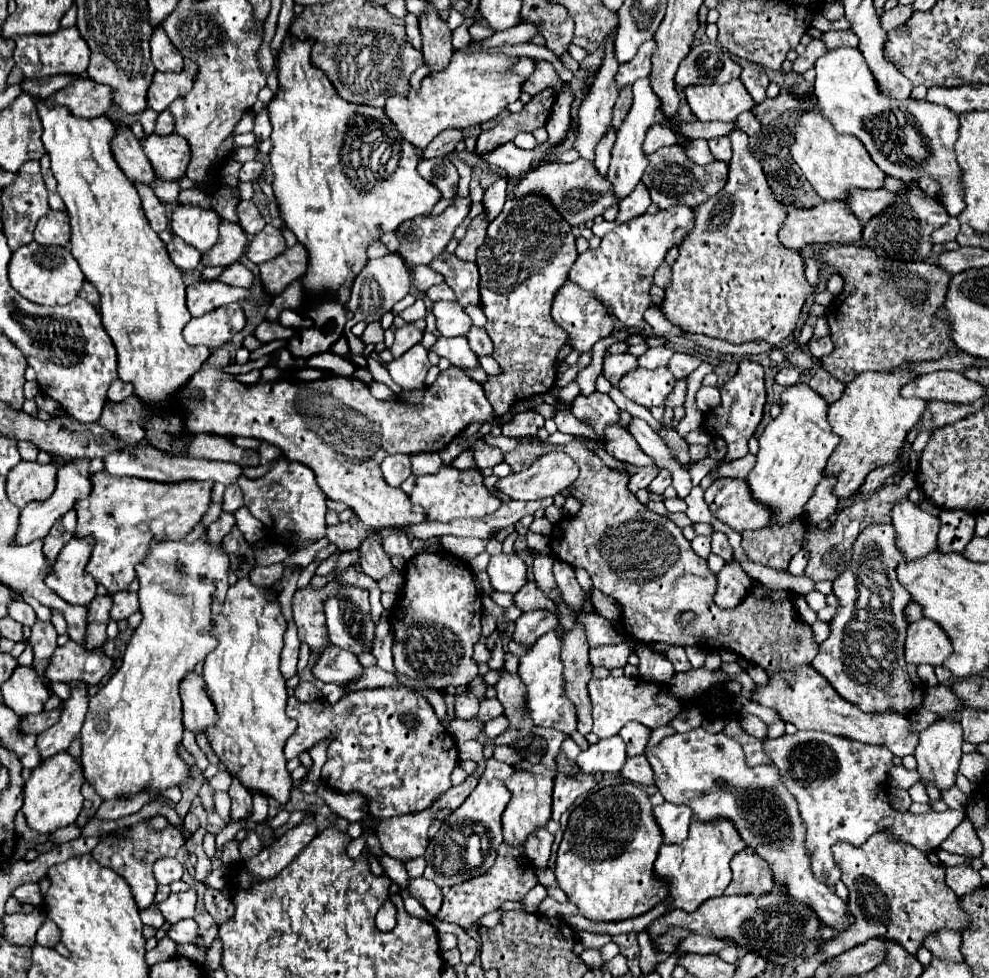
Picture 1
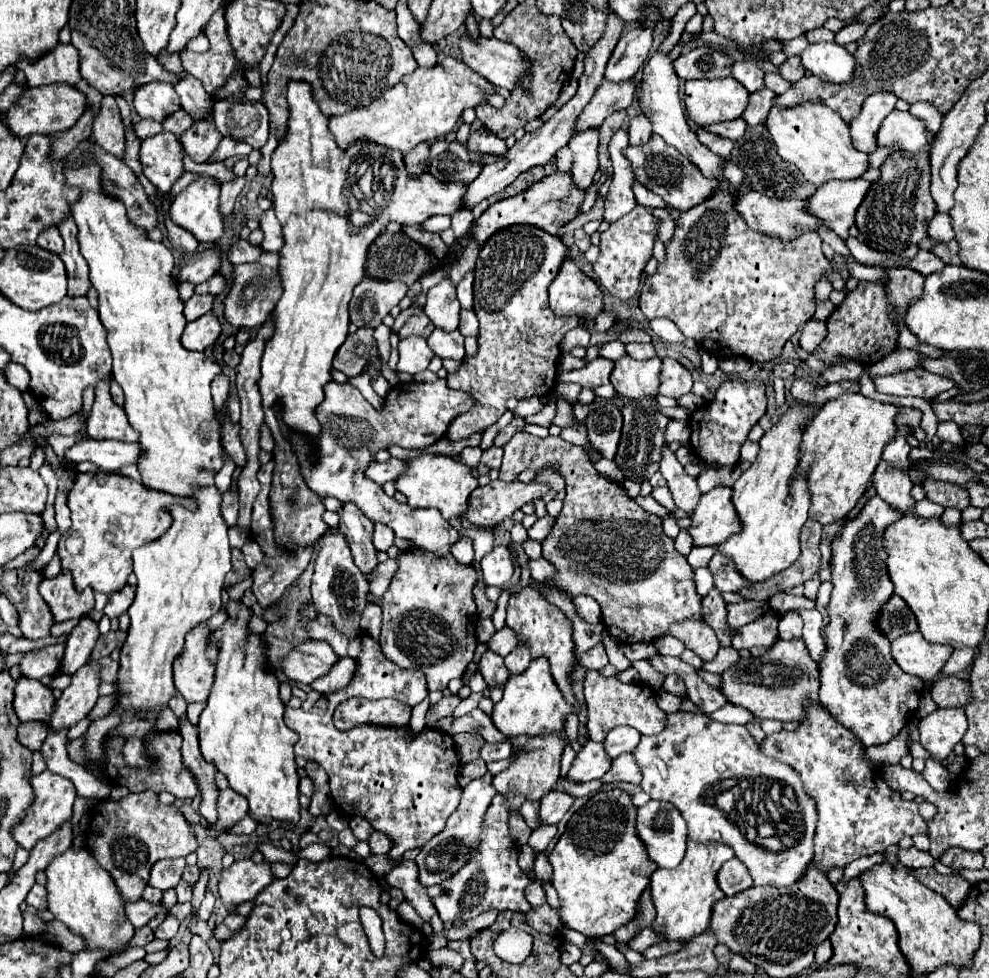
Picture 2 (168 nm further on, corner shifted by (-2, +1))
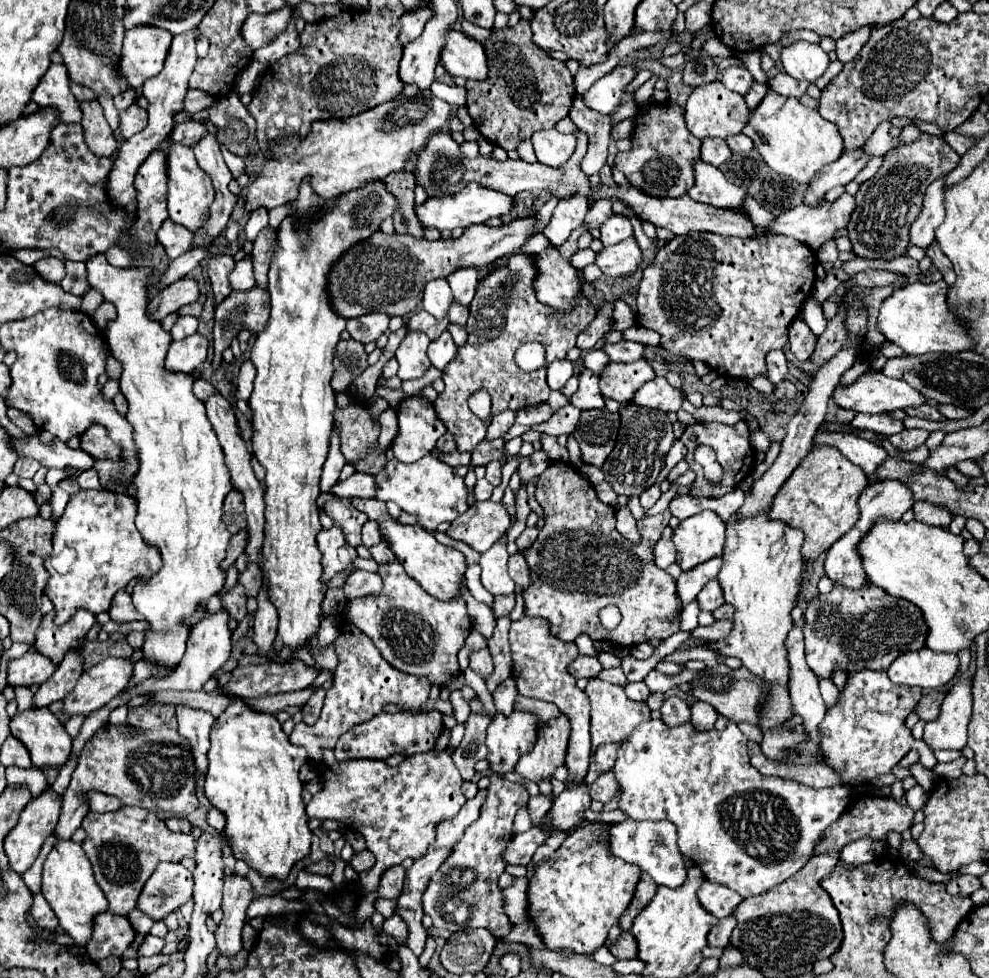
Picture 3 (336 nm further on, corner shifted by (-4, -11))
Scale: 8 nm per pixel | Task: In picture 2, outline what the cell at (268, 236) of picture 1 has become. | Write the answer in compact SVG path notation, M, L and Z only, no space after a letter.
M237 240L237 242L229 248L229 252L227 252L227 260L229 260L231 264L255 262L255 260L259 258L259 254L261 254L261 252L263 252L261 248L251 246L251 244L249 244L249 242L245 242L245 240Z

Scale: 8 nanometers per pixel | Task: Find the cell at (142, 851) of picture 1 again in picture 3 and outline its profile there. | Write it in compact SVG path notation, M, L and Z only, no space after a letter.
M121 806L121 810L105 814L89 812L83 828L87 832L83 850L93 864L97 884L109 900L109 912L123 916L137 906L137 898L159 862L181 862L185 856L193 858L197 844L191 834L171 832L153 810L137 806Z

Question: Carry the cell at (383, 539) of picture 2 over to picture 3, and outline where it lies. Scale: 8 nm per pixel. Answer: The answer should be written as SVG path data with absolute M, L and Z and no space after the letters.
M367 520L365 526L363 526L363 544L365 544L367 548L371 548L371 546L375 546L375 544L379 544L379 542L381 542L381 534L379 534L377 522Z

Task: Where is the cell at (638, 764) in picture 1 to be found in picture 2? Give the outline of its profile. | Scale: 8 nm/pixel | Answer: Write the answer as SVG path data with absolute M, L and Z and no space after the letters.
M621 754L611 762L611 770L603 774L601 782L631 782L631 784L639 784L639 766L635 766L635 760L631 758L631 754Z

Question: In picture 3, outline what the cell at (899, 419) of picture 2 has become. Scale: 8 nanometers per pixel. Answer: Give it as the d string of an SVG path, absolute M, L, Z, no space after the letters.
M855 414L851 424L855 428L867 428L867 430L879 432L883 436L897 434L897 432L901 432L905 428L901 420L895 420L895 418L887 416L887 414Z

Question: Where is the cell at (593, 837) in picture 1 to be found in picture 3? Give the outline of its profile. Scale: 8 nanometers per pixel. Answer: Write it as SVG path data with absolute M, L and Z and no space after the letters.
M583 822L567 834L551 860L535 866L535 878L529 882L529 914L549 950L571 948L579 954L593 954L607 942L609 930L619 924L621 914L633 900L637 882L641 880L641 868L617 858L609 850L609 826L607 822Z

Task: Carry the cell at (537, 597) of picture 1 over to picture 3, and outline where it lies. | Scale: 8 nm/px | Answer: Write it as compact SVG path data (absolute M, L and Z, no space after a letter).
M523 616L521 620L511 624L509 644L513 658L513 678L517 680L519 694L557 704L559 710L571 722L571 736L567 748L567 768L569 768L567 782L585 778L585 770L589 768L589 758L591 758L589 698L583 690L579 690L577 680L569 674L569 664L579 656L577 644L553 638L553 634L549 634L549 622L545 622L545 618L529 618L529 616Z

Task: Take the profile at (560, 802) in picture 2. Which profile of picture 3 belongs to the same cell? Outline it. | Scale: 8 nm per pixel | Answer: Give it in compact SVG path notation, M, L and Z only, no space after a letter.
M529 828L527 832L523 834L515 834L513 840L507 844L507 850L505 850L505 860L509 864L529 864L535 850L545 844L549 832L545 828Z

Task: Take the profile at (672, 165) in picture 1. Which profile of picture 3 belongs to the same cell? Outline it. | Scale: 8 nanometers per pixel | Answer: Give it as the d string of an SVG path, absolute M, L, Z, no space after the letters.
M667 102L663 106L651 106L647 112L637 114L633 148L629 152L619 152L615 156L615 164L617 170L621 170L627 180L641 192L655 198L679 198L687 194L687 190L695 182L691 160L699 158L699 148L701 140L687 130L681 108Z

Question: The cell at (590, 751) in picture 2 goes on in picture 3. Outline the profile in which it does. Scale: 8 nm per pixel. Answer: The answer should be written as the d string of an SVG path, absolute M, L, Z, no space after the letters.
M585 780L581 782L569 782L565 790L555 798L549 816L553 818L553 826L561 832L579 826L583 822L583 812L591 806L589 796L589 784Z

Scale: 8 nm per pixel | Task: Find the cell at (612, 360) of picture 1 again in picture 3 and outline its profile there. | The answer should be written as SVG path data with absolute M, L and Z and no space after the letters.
M583 370L579 376L579 390L571 396L571 404L589 410L589 408L605 408L605 398L599 390L599 376L591 370Z

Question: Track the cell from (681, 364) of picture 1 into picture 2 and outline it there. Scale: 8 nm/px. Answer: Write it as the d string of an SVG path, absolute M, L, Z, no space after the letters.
M663 358L661 384L659 384L659 394L661 396L679 398L679 396L691 392L691 384L693 384L693 376L687 368L683 368L673 358Z

